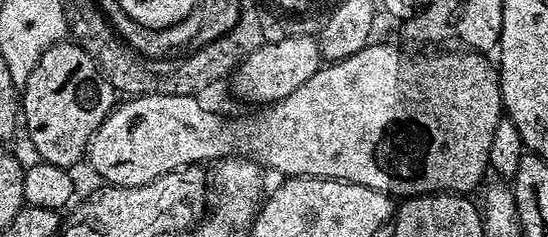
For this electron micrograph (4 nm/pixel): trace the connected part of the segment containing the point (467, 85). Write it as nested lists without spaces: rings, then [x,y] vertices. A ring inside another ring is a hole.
[[[377,41],[369,42],[367,47],[363,47],[358,53],[354,53],[354,57],[346,57],[337,63],[328,63],[321,66],[318,73],[314,73],[314,77],[310,77],[310,81],[306,81],[306,85],[294,89],[294,93],[290,93],[290,97],[282,97],[279,101],[271,104],[267,108],[268,111],[265,115],[248,115],[245,119],[223,119],[220,115],[215,115],[212,111],[207,111],[206,108],[200,104],[201,100],[194,95],[136,95],[135,97],[125,98],[123,101],[117,102],[116,106],[112,108],[112,112],[106,117],[106,121],[102,121],[102,125],[98,125],[98,129],[92,134],[92,140],[88,142],[88,150],[86,152],[86,163],[89,163],[98,174],[104,178],[105,184],[113,187],[133,187],[134,185],[146,185],[150,181],[154,181],[158,177],[162,177],[171,171],[181,171],[183,167],[190,167],[193,165],[203,164],[203,159],[212,159],[211,161],[219,161],[229,157],[243,157],[250,159],[254,163],[259,163],[261,168],[267,169],[269,172],[277,171],[280,177],[311,177],[314,179],[341,179],[343,183],[357,183],[358,185],[366,185],[370,189],[378,189],[382,193],[393,197],[411,197],[414,195],[435,195],[437,193],[472,193],[476,186],[481,186],[480,177],[489,170],[488,158],[490,157],[490,140],[494,137],[494,128],[498,125],[498,121],[502,118],[502,104],[500,101],[500,77],[495,66],[492,67],[487,63],[483,54],[477,53],[471,49],[440,49],[437,55],[407,55],[404,51],[399,51],[392,43],[376,43]]]

